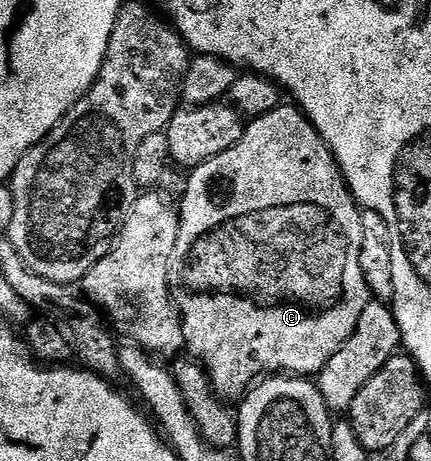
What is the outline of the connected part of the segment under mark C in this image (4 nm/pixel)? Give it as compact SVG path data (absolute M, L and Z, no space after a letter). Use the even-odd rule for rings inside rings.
M280 104L273 111L250 119L246 123L241 140L237 140L237 144L229 148L229 152L221 152L221 156L213 156L208 162L194 167L187 182L188 190L184 192L177 206L179 235L171 261L169 284L171 296L175 299L183 320L183 341L190 357L203 363L208 376L211 377L211 387L224 400L242 399L257 376L267 376L272 372L282 372L287 376L318 375L323 365L349 340L349 336L353 336L357 320L361 320L361 312L365 312L365 308L373 301L371 289L367 287L367 281L361 272L363 210L352 196L327 142L319 135L317 128L313 128L313 124L298 106Z

